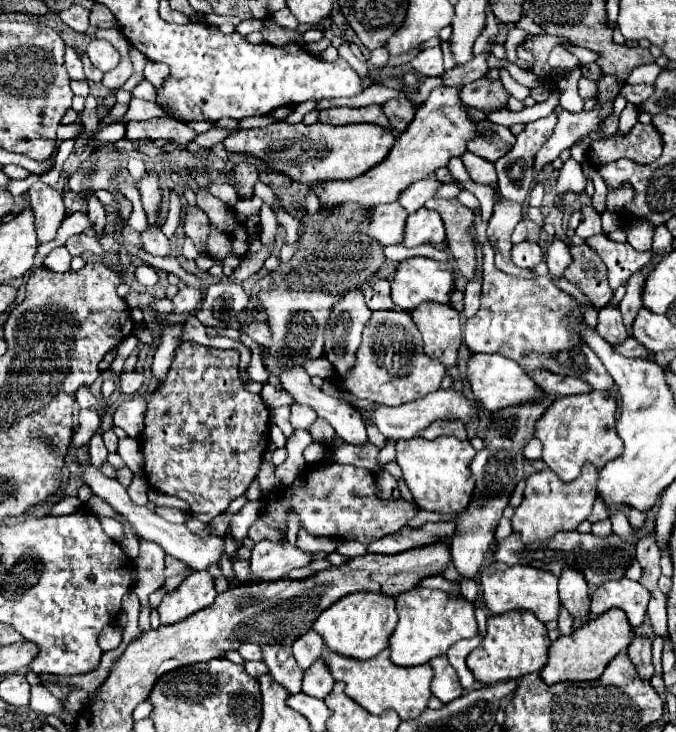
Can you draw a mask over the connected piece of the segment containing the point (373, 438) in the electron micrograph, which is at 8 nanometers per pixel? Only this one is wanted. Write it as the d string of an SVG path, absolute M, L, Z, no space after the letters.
M366 421L364 425L366 425L366 431L368 431L368 441L370 441L370 443L374 443L376 447L380 447L380 449L382 449L382 447L384 447L386 437L382 437L382 433L376 429L376 425L372 425L372 421L370 421L370 423Z

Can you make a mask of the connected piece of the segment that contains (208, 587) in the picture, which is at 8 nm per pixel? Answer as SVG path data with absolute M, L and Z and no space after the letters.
M194 571L190 573L176 589L168 591L158 605L162 625L178 623L184 617L208 607L216 599L214 579L208 571Z

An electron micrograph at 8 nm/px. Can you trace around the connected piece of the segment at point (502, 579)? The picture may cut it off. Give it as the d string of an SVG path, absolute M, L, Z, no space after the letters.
M496 561L496 563L488 563L484 567L480 579L482 579L484 601L486 601L486 607L490 609L490 613L502 615L502 613L508 613L514 609L528 609L542 623L558 619L558 611L562 605L558 599L558 577L556 575L536 569L536 567L528 567L528 565L508 567L508 565Z

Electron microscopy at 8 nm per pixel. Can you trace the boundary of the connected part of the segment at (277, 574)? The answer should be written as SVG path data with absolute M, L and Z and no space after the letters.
M256 543L250 557L250 575L258 581L276 581L286 577L292 569L308 565L310 559L310 553L304 553L290 543Z

